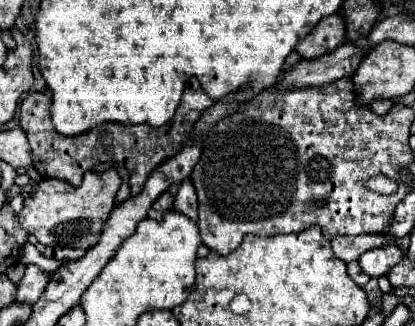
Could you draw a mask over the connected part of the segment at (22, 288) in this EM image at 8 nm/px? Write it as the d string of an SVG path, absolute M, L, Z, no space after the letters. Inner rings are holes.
M28 265L24 277L22 277L20 285L18 285L18 297L16 297L16 301L36 303L40 299L40 295L44 293L48 281L50 281L50 273L42 271L36 265Z

